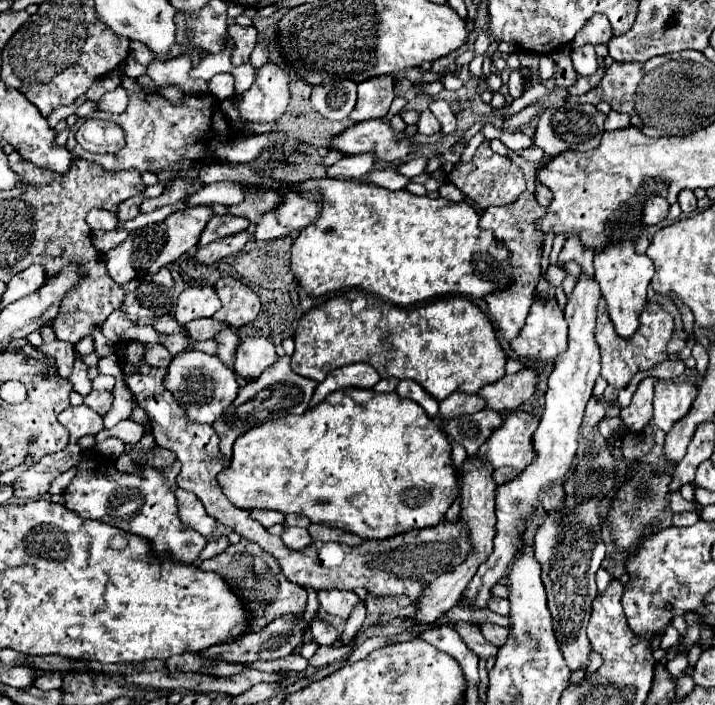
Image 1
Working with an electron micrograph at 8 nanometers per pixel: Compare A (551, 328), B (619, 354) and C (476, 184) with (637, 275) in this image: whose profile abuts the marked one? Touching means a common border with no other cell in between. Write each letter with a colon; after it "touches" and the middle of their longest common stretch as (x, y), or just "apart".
A: apart
B: touches (613, 323)
C: apart

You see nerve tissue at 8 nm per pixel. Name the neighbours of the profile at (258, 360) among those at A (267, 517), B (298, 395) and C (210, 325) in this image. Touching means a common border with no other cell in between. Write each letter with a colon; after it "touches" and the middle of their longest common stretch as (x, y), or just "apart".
A: apart
B: touches (265, 370)
C: apart

